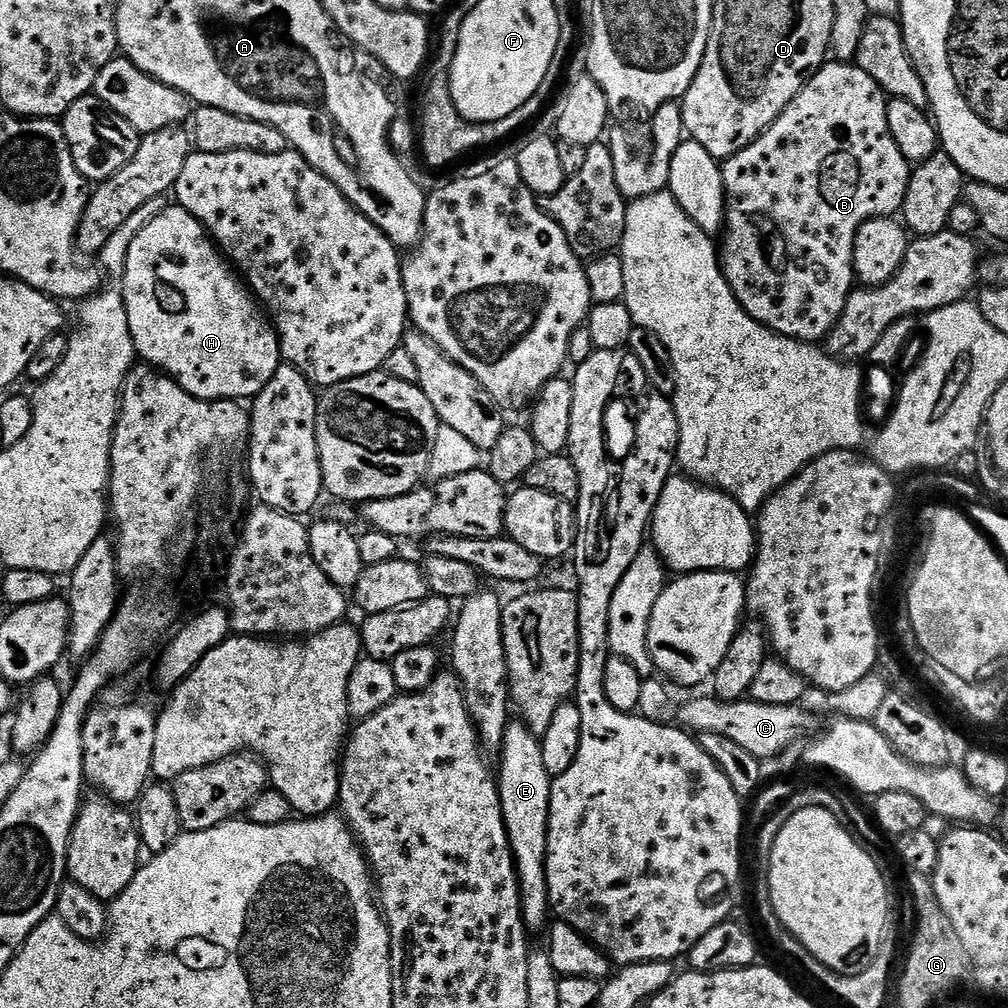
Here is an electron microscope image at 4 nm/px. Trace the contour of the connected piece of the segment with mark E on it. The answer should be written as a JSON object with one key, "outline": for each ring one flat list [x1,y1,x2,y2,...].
{"outline":[[523,722,509,723,504,735,504,746,498,759,500,759,498,787,504,825,508,831,512,857,516,859,516,876,520,879,520,912,524,916,525,929,535,934,544,923,547,925,550,920,546,854,548,853,548,811,553,777,548,775,546,766,542,766,540,740]]}

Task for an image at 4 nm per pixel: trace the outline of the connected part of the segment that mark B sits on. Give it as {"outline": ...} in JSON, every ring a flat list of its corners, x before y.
{"outline":[[826,62,804,84,804,88,782,110,780,117,765,130,750,146,738,150,730,159,723,161,720,173,724,183,724,241,718,244,720,269,724,272,730,290,738,298,738,302,759,324,764,324,771,332,789,336,805,342,820,342,831,332,832,327,842,318,842,310,846,310,848,296,854,291,854,273,852,259,856,245,856,232,867,222,877,218,892,218,903,209,910,165,907,158,898,150,898,142,890,134,888,125,889,97,854,62]]}

